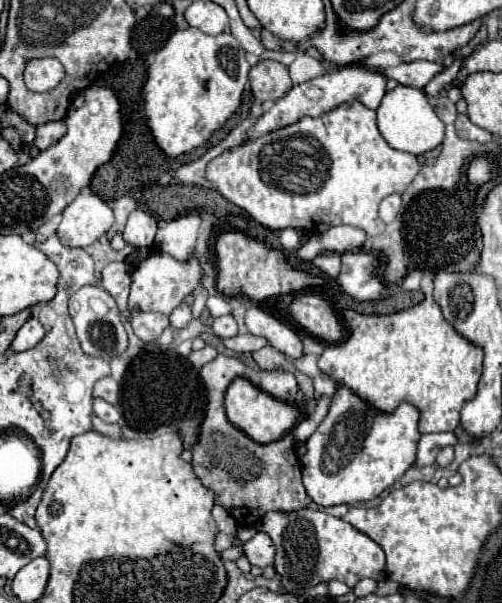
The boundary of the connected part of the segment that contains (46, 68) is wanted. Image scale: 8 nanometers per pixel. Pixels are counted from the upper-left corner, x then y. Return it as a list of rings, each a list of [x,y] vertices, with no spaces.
[[[47,57],[27,63],[23,76],[26,86],[31,91],[45,93],[57,87],[63,75],[65,75],[63,65],[54,57]]]

